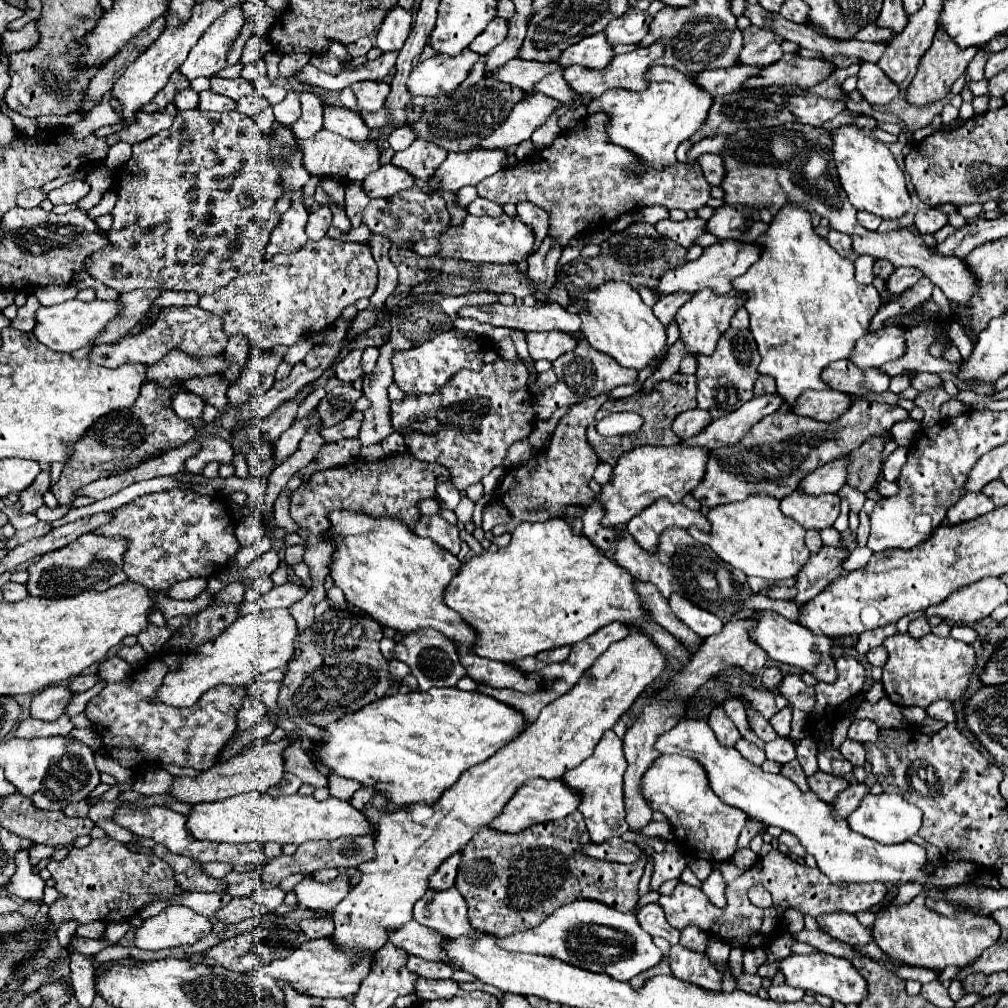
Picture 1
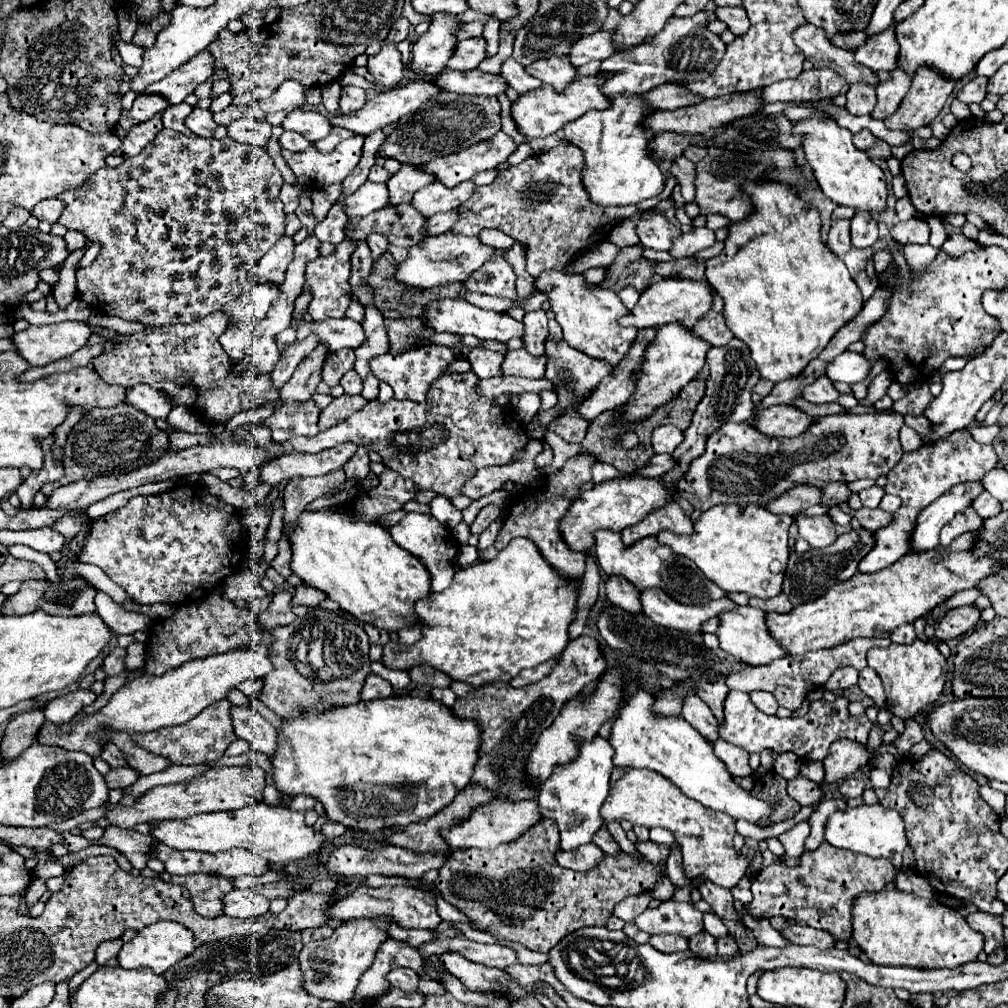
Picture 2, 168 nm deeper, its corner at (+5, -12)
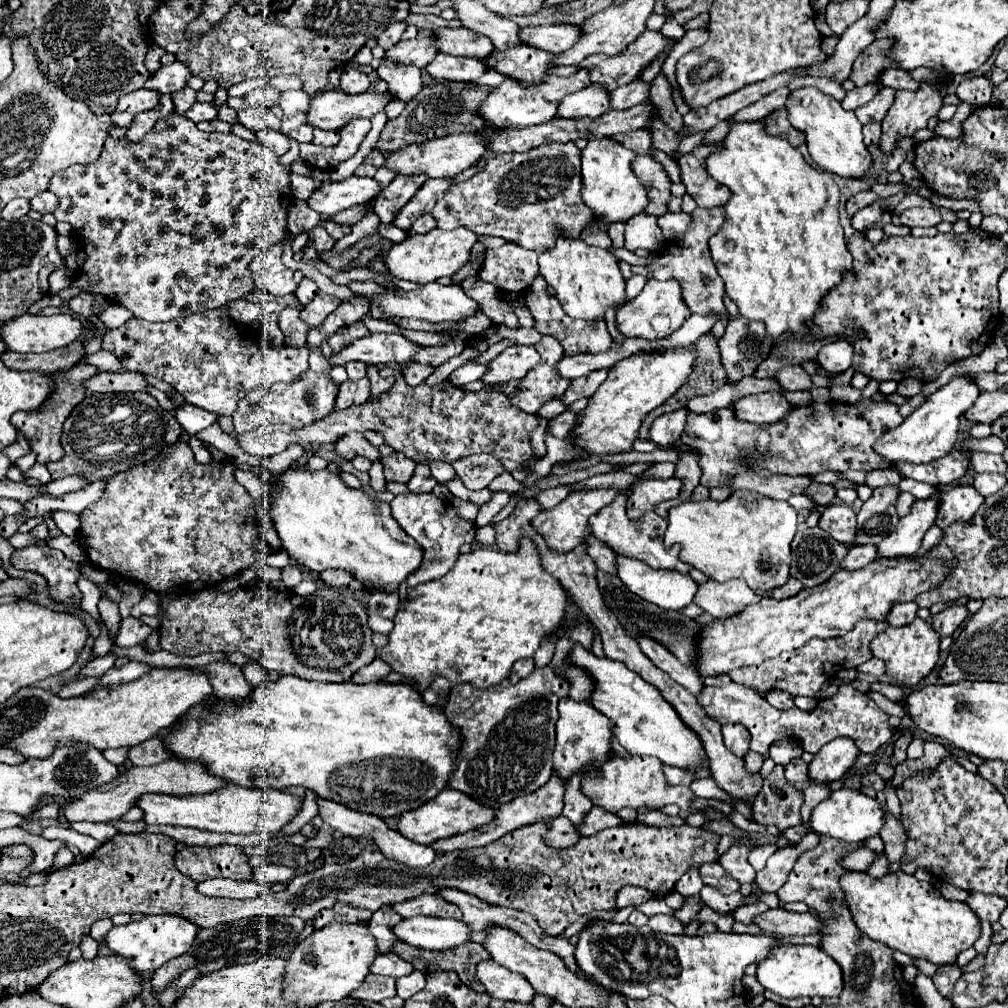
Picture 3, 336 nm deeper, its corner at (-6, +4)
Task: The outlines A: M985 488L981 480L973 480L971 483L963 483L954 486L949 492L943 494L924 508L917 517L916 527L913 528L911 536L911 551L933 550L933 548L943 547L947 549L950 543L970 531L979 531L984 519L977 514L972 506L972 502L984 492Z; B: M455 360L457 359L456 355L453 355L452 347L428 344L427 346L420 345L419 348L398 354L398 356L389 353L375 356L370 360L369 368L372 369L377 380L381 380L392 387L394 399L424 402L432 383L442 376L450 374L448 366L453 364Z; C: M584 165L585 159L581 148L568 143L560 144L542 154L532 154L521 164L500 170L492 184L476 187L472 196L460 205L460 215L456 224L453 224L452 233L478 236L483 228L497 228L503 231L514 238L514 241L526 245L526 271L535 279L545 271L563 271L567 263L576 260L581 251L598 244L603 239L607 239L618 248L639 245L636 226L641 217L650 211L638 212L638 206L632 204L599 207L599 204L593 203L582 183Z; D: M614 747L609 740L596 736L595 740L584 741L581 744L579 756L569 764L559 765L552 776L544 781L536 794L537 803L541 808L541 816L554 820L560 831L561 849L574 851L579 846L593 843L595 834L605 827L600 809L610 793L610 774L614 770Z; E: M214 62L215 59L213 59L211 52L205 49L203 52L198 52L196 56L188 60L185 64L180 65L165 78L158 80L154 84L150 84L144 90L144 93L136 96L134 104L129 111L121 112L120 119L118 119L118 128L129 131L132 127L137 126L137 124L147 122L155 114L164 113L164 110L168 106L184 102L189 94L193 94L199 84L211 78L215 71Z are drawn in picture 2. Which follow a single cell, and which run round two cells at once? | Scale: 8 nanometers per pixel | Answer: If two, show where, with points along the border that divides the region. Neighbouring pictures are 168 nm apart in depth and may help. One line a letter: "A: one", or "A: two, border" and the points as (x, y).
A: two, border (971, 506), (969, 505), (958, 512), (939, 531), (939, 546)
B: one
C: two, border (637, 213), (626, 217), (618, 223), (609, 232), (607, 238)
D: one
E: two, border (144, 93), (161, 94), (171, 104)

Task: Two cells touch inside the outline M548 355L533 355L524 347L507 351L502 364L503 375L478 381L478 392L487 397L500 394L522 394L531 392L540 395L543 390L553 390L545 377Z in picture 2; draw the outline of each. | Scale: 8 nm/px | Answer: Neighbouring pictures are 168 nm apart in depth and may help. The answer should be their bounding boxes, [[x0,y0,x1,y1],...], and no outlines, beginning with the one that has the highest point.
[[502,347,548,379],[478,376,553,397]]

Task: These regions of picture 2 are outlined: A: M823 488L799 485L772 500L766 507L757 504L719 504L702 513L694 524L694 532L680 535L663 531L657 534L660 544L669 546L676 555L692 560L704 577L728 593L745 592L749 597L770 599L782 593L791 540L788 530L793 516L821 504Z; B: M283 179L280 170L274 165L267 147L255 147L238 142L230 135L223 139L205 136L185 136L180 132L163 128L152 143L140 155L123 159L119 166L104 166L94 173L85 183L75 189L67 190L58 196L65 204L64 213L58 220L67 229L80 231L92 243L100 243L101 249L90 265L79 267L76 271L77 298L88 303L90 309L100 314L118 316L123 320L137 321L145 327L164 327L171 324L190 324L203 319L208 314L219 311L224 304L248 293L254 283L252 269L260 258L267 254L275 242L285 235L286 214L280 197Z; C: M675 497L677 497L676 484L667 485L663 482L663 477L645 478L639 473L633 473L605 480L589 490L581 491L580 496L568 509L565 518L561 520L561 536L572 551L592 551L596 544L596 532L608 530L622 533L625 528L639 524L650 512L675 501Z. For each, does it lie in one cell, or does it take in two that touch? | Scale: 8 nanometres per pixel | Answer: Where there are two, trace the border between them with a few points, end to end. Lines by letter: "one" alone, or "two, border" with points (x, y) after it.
A: two, border (765, 508), (774, 513), (783, 513), (792, 517)
B: one
C: one

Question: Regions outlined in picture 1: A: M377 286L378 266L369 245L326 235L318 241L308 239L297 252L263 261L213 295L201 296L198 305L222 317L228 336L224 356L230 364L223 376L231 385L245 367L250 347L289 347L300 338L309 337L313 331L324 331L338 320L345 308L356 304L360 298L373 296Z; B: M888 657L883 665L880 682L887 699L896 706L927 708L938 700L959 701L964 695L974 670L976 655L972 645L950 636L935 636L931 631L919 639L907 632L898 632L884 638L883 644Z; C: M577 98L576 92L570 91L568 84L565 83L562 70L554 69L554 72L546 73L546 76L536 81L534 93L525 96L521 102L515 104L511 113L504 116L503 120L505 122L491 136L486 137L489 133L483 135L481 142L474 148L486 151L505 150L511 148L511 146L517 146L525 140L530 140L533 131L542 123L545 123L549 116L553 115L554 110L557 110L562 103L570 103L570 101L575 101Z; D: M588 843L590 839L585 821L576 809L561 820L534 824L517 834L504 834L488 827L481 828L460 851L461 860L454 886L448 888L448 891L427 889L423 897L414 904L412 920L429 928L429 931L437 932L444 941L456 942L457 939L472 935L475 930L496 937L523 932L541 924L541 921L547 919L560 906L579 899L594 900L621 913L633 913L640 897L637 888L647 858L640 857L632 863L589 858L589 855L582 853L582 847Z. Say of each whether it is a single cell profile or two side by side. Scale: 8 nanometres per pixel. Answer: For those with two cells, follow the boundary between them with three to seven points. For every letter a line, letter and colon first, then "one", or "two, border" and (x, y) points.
A: two, border (228, 337), (232, 334), (241, 334), (249, 342), (250, 346)
B: one
C: two, border (534, 92), (540, 92), (550, 98), (557, 99), (561, 103)
D: two, border (454, 885), (466, 904), (470, 924), (475, 929)

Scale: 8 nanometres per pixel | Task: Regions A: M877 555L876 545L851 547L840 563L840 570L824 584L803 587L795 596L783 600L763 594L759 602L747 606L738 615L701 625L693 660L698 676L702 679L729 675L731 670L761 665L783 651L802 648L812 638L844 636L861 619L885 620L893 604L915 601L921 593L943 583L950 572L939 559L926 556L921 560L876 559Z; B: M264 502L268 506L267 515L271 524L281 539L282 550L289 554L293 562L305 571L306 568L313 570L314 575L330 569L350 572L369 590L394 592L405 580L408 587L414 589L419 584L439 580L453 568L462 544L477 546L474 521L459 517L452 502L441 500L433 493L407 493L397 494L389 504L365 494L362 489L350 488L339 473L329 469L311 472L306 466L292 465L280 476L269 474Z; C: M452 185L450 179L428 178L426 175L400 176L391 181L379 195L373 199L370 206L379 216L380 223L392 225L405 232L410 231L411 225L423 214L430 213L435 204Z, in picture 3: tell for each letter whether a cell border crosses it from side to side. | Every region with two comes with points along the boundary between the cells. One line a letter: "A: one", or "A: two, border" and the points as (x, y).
A: two, border (876, 559), (873, 559), (865, 567), (858, 569), (840, 569)
B: two, border (390, 504), (389, 509), (394, 520), (422, 549), (421, 562), (406, 579)
C: two, border (428, 178), (398, 210), (391, 221), (392, 224)

